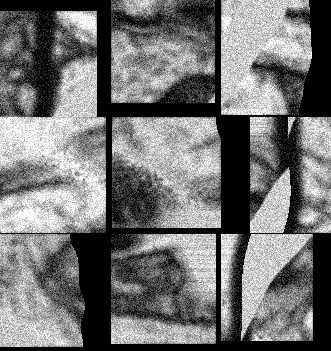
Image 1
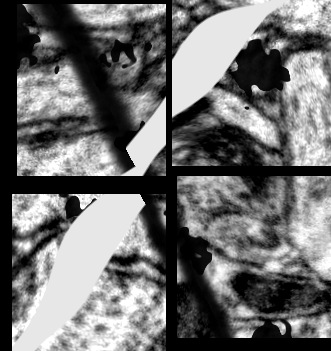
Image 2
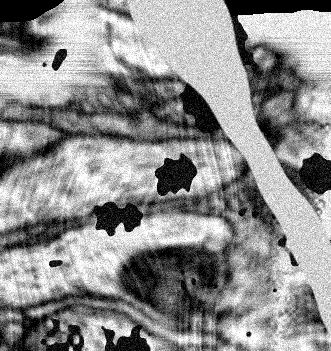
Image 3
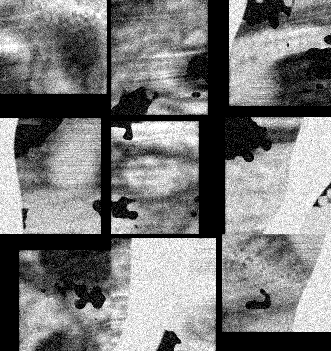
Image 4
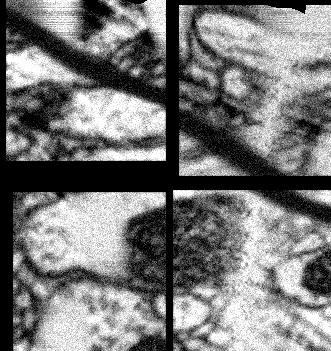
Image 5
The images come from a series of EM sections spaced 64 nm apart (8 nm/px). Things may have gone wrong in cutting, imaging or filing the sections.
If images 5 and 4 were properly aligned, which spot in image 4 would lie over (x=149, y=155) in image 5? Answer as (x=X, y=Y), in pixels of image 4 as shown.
(x=279, y=33)

